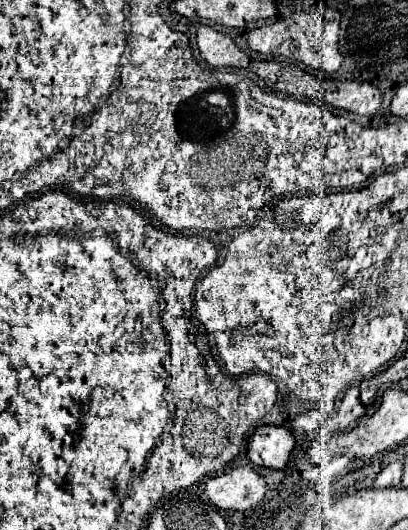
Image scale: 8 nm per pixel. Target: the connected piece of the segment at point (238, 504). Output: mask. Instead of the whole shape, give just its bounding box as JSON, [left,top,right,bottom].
[206,467,266,511]

